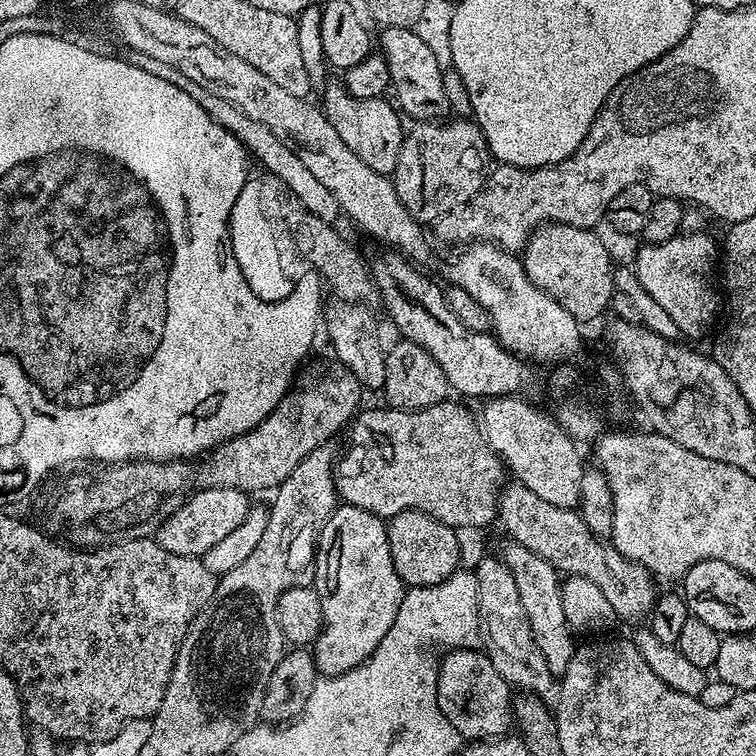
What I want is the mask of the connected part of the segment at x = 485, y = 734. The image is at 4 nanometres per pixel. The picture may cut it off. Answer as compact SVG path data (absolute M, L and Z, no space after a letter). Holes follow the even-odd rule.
M452 648L436 669L436 693L438 706L446 714L446 722L465 741L475 742L489 738L500 738L513 727L513 689L498 674L494 662L483 651L472 648ZM508 728L508 729L507 729Z

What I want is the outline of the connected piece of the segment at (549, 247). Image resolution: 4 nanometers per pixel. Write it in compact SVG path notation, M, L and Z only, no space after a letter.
M545 222L529 236L528 243L522 249L522 263L530 282L546 290L546 294L550 294L554 302L564 306L575 320L581 322L602 315L612 303L614 262L608 257L607 246L595 236L596 234L591 228L575 228L569 224Z

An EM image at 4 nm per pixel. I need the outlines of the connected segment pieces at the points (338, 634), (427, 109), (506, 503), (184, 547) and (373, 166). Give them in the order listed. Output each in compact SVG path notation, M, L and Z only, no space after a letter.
M341 503L324 523L318 552L320 557L316 562L314 588L320 593L324 624L310 651L312 659L316 661L316 671L321 677L341 676L365 664L374 654L378 642L386 638L386 630L390 630L390 626L394 626L394 618L398 618L398 606L404 597L406 585L398 578L398 570L394 570L394 560L390 558L387 523L381 517L353 504Z
M384 28L381 33L378 52L390 70L390 88L393 93L396 91L395 103L399 111L405 117L413 116L411 119L416 122L432 122L443 117L449 111L442 86L444 69L438 66L429 47L412 28Z
M513 483L513 488L508 488L498 500L498 520L504 523L504 528L509 532L511 539L515 543L526 546L534 554L546 558L561 574L571 576L581 576L589 579L602 590L603 596L610 602L614 608L614 614L621 620L640 620L651 613L652 607L656 602L658 595L657 581L654 579L648 569L643 568L640 564L635 564L630 558L626 558L610 542L605 542L601 537L595 536L586 526L586 522L580 519L579 511L570 508L559 508L550 506L550 502L538 498L534 490L524 487L523 484Z
M201 487L193 491L181 504L180 509L160 525L158 542L166 550L170 550L170 554L203 558L210 546L218 546L222 538L234 534L234 530L242 526L250 507L248 500L249 493L239 492L236 488Z
M340 82L328 83L322 101L323 114L330 126L338 130L338 138L342 138L342 142L350 146L370 170L391 177L398 166L398 154L406 135L405 125L400 125L401 113L391 103L388 105L384 98L354 98Z

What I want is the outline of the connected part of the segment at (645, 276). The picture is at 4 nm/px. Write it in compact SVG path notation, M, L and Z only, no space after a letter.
M699 231L675 236L670 242L644 244L634 263L638 281L674 318L675 325L685 337L702 335L711 326L716 307L722 304L718 295L718 244L706 235Z

